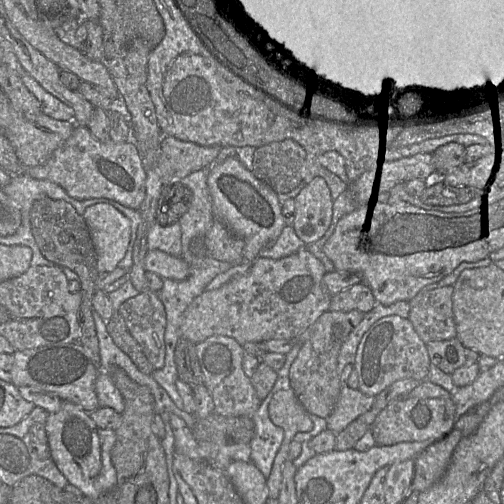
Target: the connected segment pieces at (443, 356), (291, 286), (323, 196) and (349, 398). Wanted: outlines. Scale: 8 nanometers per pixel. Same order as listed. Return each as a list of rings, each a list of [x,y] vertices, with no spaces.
[[[457,337],[450,340],[431,341],[426,345],[431,362],[451,375],[456,369],[476,362],[479,364],[479,373],[481,373],[492,368],[497,362],[495,358],[479,356],[478,353],[464,347]]]
[[[300,249],[280,260],[258,257],[248,272],[218,289],[203,292],[190,303],[183,314],[180,338],[198,344],[211,336],[227,336],[234,338],[242,346],[248,342],[296,340],[329,311],[332,297],[323,283],[325,273],[322,262],[307,249]]]
[[[316,177],[301,191],[295,202],[293,228],[308,247],[321,240],[328,231],[334,215],[333,199],[325,180]]]
[[[343,384],[336,405],[327,420],[327,428],[335,435],[344,430],[361,414],[368,411],[375,396],[363,394],[359,389]]]

